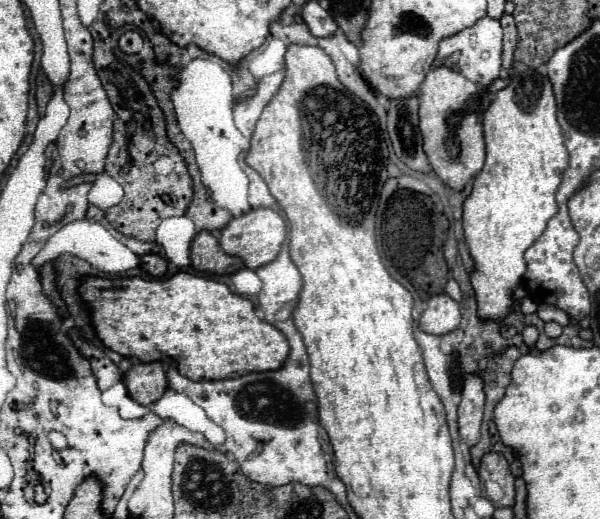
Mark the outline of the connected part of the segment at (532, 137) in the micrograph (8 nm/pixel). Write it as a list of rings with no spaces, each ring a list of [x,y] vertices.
[[[526,70],[514,76],[504,90],[496,92],[484,112],[484,140],[486,164],[474,178],[462,220],[466,244],[476,262],[470,278],[476,290],[478,316],[502,320],[512,310],[512,290],[526,272],[526,248],[558,212],[554,194],[568,166],[568,152],[556,120],[556,100],[548,76]]]

